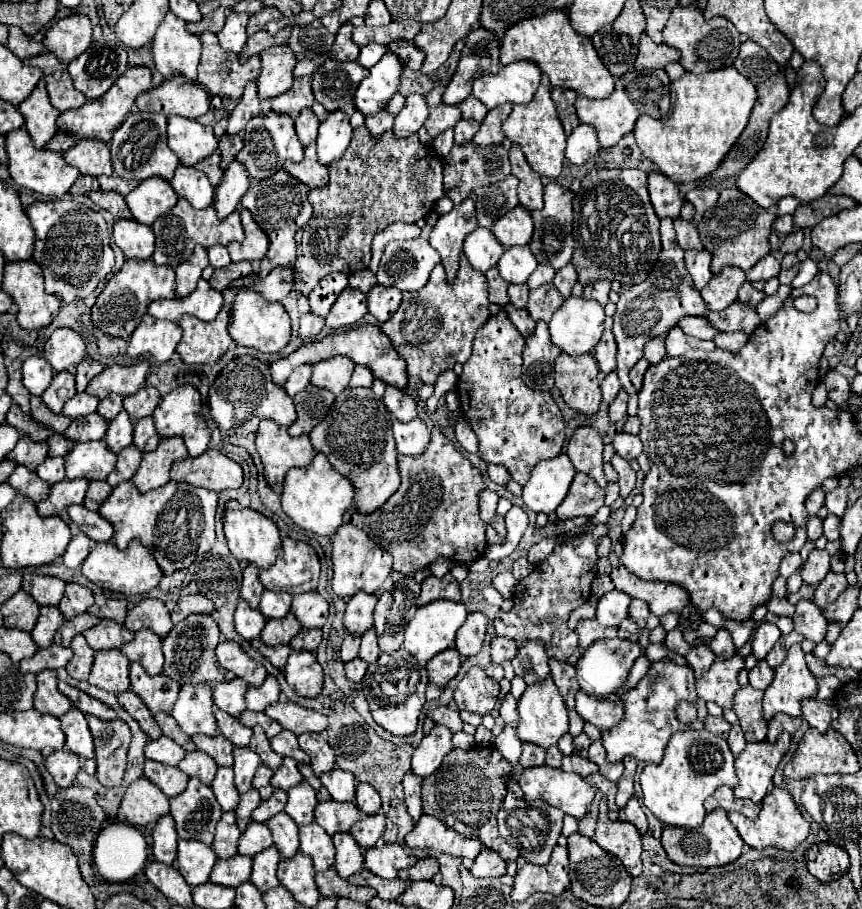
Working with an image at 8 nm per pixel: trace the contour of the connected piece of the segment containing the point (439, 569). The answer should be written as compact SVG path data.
M438 557L435 562L433 562L429 568L433 575L436 577L443 577L447 574L450 569L451 561L445 557Z

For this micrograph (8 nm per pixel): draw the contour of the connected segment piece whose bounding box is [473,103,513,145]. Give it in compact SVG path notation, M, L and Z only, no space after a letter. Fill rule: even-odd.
M505 103L503 107L495 107L487 113L487 117L481 123L481 129L477 131L477 135L473 137L473 143L477 145L491 145L491 143L501 143L505 139L501 125L503 119L509 115L509 111L513 109L513 103Z

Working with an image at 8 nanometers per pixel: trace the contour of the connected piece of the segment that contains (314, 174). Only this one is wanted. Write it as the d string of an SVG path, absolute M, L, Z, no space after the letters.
M315 143L305 147L305 157L299 163L285 163L283 165L295 179L305 183L309 189L325 187L329 183L329 167L317 161Z

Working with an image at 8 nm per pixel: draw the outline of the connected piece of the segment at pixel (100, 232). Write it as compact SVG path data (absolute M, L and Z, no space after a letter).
M37 201L27 207L27 215L37 235L33 261L43 269L47 293L59 295L63 303L75 303L91 295L113 271L115 253L99 211L79 201Z

